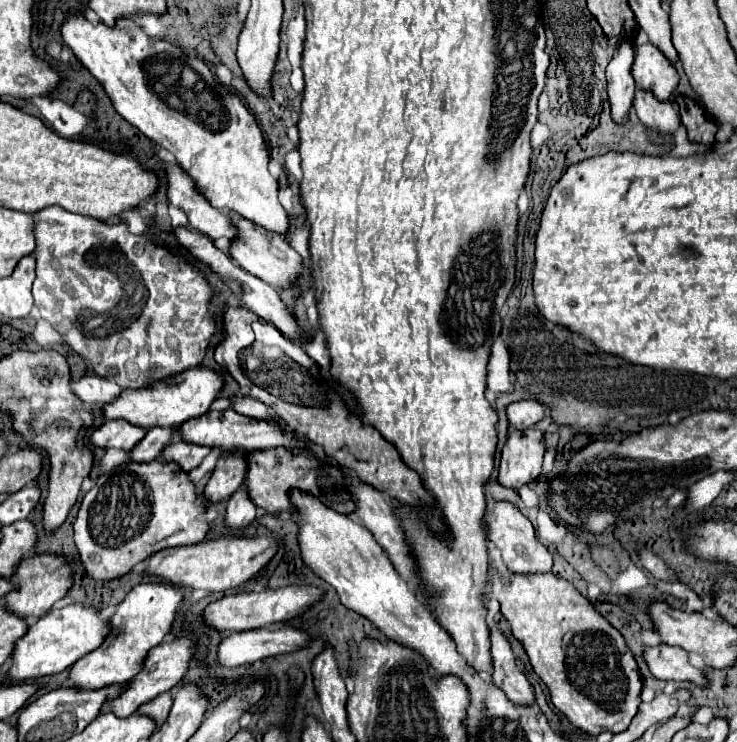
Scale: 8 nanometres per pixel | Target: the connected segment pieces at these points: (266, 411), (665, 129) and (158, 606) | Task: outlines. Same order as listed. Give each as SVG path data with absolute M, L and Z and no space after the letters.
M231 395L231 397L229 397L229 401L231 401L231 409L233 409L233 411L239 411L241 415L247 415L247 417L267 419L267 415L273 415L273 413L271 413L271 409L269 409L265 403L261 403L261 401L257 401L257 399L253 399L253 397L239 397L239 395Z
M635 91L635 101L633 101L635 113L639 121L657 131L659 135L675 135L675 131L681 125L677 109L669 101L657 101L651 93L647 91Z
M141 583L137 585L123 603L117 605L115 615L109 619L109 635L95 651L73 663L69 681L85 691L97 691L99 687L109 687L111 683L127 683L135 673L139 673L143 659L149 649L159 645L169 633L175 613L181 603L181 591L167 583Z

